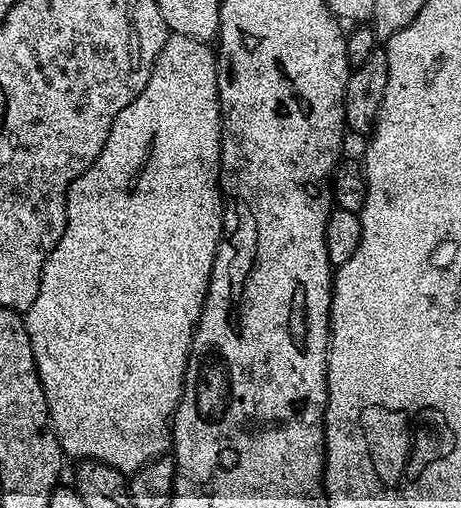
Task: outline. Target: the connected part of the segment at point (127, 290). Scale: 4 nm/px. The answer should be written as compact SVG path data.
M170 33L151 68L147 88L143 88L143 92L135 96L135 100L131 100L131 104L127 104L127 108L123 108L119 116L115 116L115 124L111 124L111 132L107 136L107 144L103 144L103 152L99 152L95 164L91 164L91 168L87 168L83 176L69 185L65 231L63 236L59 236L59 244L55 244L51 256L47 256L43 264L43 276L39 284L39 296L35 296L35 304L31 304L31 308L23 314L35 356L37 375L49 405L49 420L53 423L53 431L57 434L62 455L66 459L106 462L116 470L132 472L151 459L162 457L170 449L173 414L177 411L185 387L189 349L207 296L215 252L219 248L225 219L220 180L221 101L214 47L208 41Z

